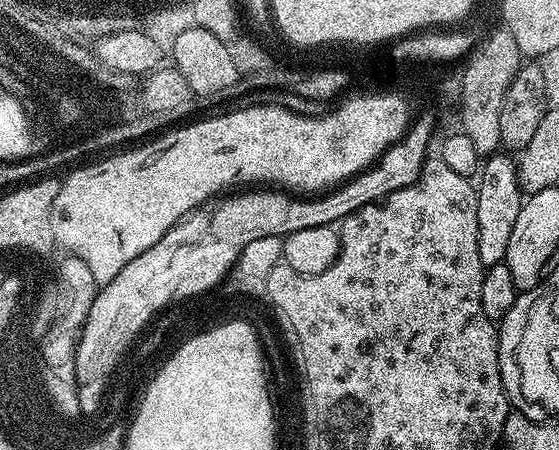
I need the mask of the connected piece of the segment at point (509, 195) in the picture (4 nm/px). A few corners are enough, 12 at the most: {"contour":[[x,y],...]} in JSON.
{"contour":[[507,154],[482,161],[477,254],[506,261],[525,193]]}

